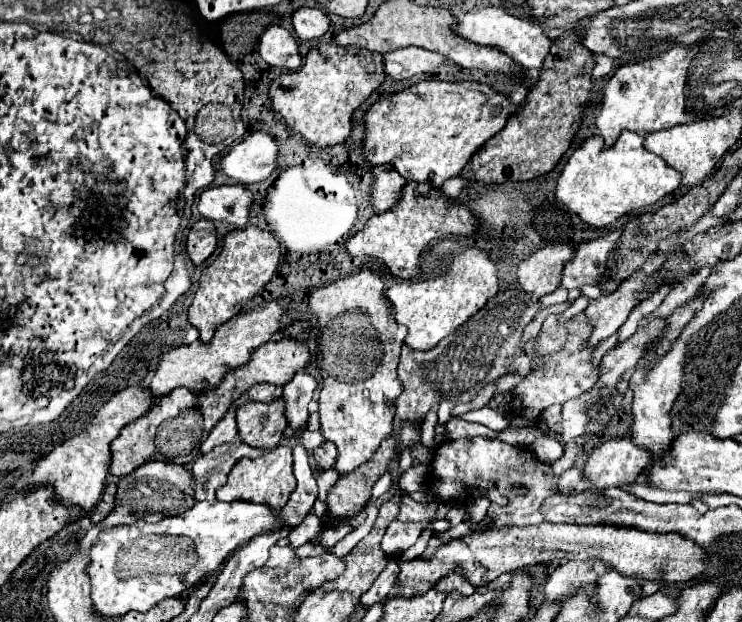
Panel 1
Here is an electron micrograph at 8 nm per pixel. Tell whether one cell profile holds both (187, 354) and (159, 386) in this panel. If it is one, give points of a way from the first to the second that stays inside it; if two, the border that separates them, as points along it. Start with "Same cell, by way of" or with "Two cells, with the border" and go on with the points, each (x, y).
Same cell, by way of (174, 373)

